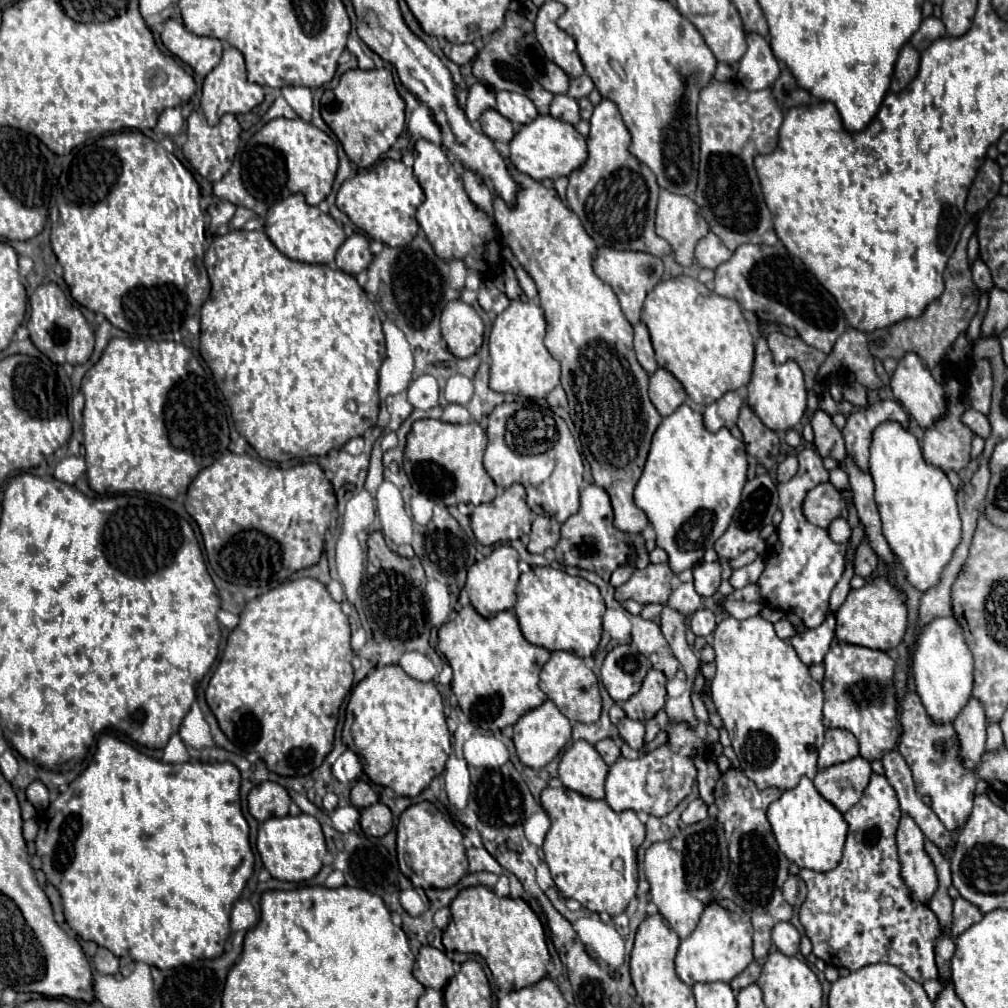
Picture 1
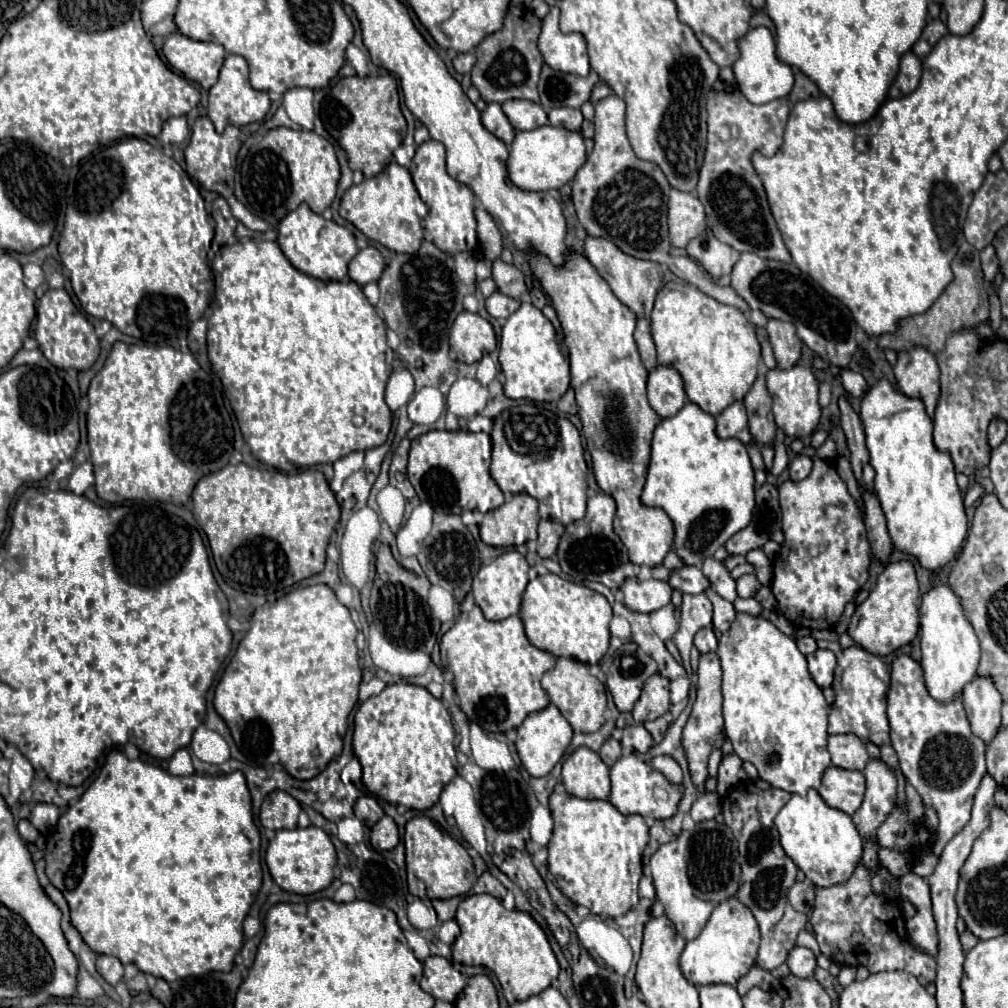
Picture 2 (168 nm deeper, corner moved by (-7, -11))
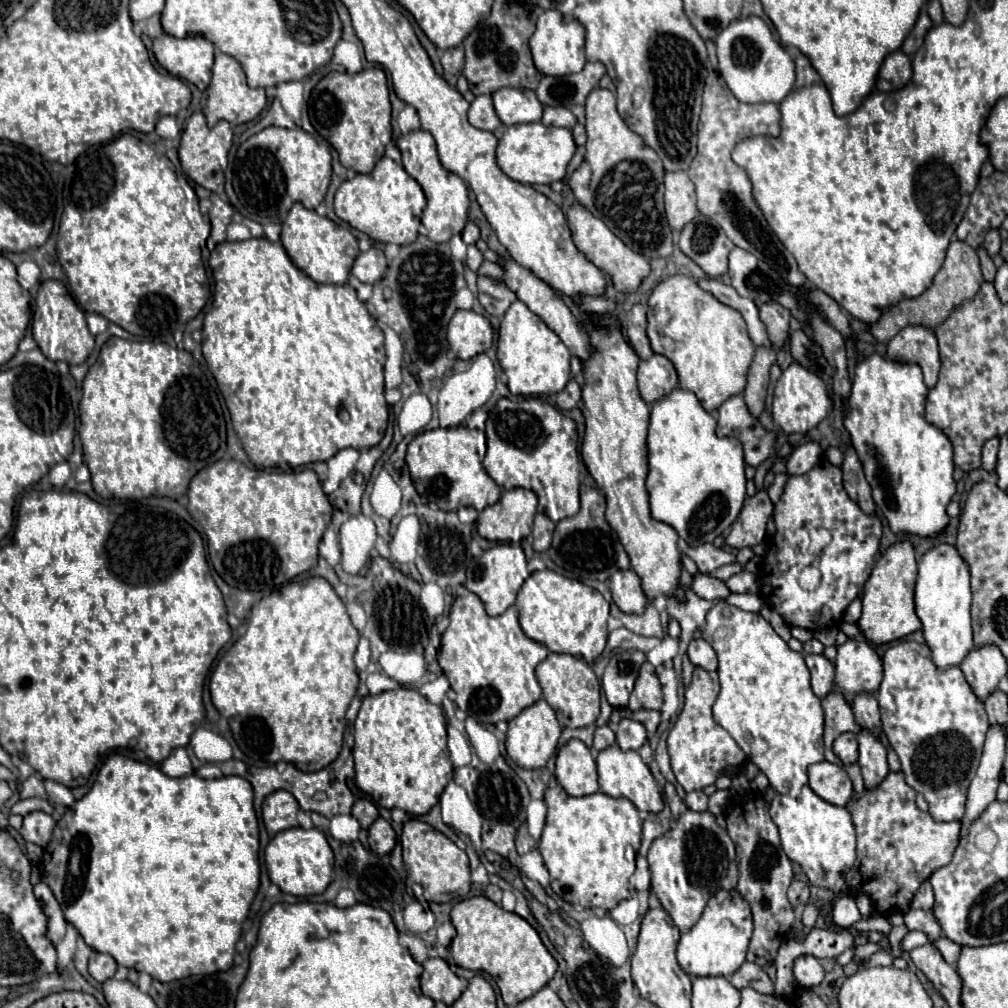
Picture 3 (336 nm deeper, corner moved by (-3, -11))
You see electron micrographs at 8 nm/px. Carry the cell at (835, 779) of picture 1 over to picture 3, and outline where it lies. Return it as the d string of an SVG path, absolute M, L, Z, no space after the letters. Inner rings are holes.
M828 760L812 764L808 768L808 778L810 778L812 790L830 804L846 806L846 802L854 794L852 780L848 778L846 770Z

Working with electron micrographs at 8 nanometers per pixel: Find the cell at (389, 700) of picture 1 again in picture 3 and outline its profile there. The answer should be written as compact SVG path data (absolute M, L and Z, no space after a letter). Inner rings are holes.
M398 688L362 700L354 720L356 786L382 808L402 808L422 816L440 800L454 768L446 748L446 720L440 706L428 702L418 690Z

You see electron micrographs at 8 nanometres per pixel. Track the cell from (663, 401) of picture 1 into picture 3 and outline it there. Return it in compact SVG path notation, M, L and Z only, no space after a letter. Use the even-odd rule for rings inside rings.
M652 354L648 360L640 360L638 388L646 404L660 400L672 388L678 386L678 376L672 362L662 354Z

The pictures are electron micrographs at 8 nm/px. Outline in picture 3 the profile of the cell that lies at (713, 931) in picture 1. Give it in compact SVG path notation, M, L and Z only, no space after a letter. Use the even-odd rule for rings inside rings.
M718 890L710 896L700 920L680 936L676 958L690 976L730 976L746 960L748 942L752 936L750 904L738 890Z

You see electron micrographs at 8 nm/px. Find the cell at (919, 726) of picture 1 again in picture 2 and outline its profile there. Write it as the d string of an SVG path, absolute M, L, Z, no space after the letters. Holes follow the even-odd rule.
M898 656L890 668L892 684L888 690L888 720L892 746L900 758L900 770L916 788L926 806L936 808L940 824L932 852L938 856L944 844L958 834L970 820L974 794L986 774L986 746L972 736L962 702L936 704L930 698L922 668L910 656Z

